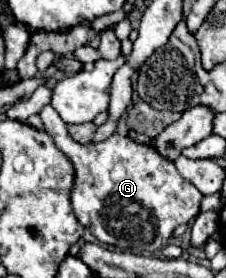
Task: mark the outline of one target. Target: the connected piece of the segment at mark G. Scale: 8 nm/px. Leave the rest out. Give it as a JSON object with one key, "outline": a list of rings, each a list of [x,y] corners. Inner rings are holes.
{"outline":[[[45,105],[39,115],[53,143],[73,163],[73,213],[101,243],[133,253],[153,253],[167,245],[177,226],[190,221],[190,214],[199,213],[203,199],[199,189],[185,181],[175,165],[163,159],[151,145],[139,145],[123,135],[79,145],[69,137],[67,123],[63,123],[51,105]]]}

